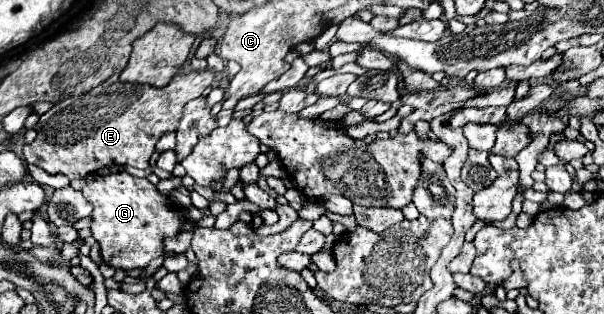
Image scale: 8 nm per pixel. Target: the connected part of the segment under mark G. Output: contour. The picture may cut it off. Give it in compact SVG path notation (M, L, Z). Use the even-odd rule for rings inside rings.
M124 171L86 183L82 193L94 205L92 235L100 243L103 260L115 269L128 271L146 267L152 259L162 255L164 239L176 237L186 223L182 207L176 207L148 179L138 179Z

